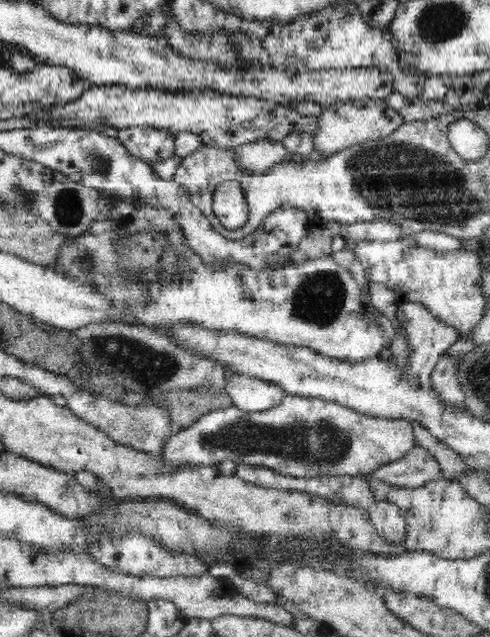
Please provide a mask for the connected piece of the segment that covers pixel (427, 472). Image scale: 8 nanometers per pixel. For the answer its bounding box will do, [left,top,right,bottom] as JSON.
[366,443,441,488]

